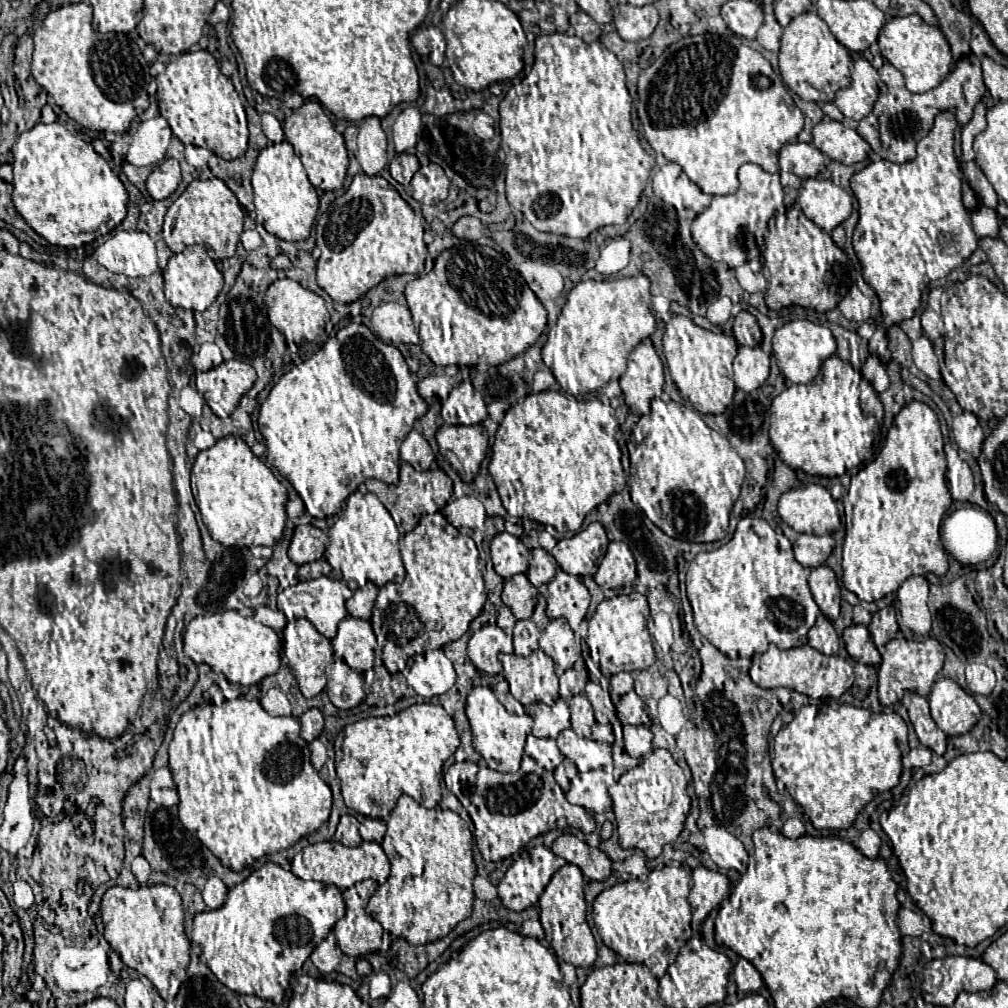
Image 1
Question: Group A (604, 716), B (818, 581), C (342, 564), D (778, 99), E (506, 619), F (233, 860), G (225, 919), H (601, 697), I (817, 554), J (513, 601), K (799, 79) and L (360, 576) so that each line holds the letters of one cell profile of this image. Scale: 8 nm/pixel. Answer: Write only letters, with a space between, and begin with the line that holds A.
A H
B
C L
D
E
F
G
I
J
K

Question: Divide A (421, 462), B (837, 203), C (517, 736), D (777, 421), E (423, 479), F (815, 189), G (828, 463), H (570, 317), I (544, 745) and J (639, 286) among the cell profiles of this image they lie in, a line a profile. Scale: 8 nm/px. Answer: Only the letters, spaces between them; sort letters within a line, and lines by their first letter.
A
B F
C
D G
E
H J
I

